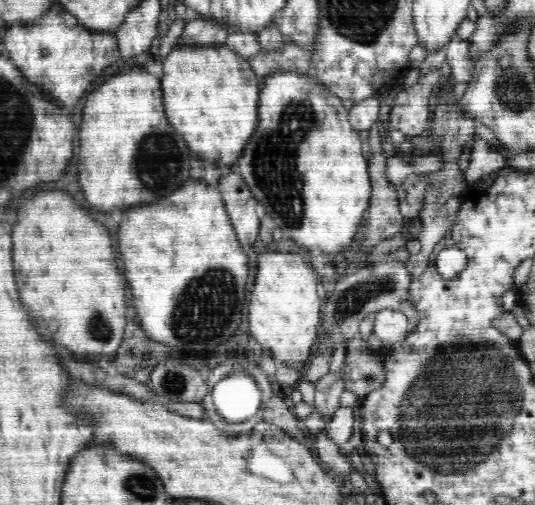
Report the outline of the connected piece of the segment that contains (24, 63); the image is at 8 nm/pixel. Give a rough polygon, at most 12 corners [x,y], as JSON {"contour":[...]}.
{"contour":[[60,4],[7,25],[12,63],[64,106],[121,59]]}

